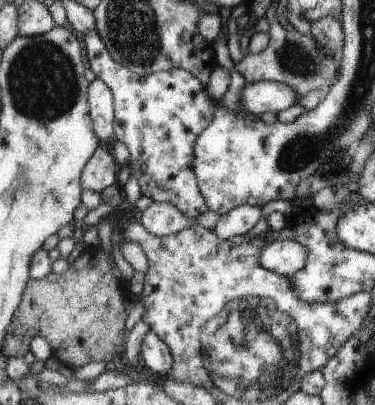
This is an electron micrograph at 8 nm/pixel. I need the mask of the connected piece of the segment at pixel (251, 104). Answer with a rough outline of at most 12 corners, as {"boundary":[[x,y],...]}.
{"boundary":[[279,81],[243,87],[245,112],[280,113],[299,102]]}

